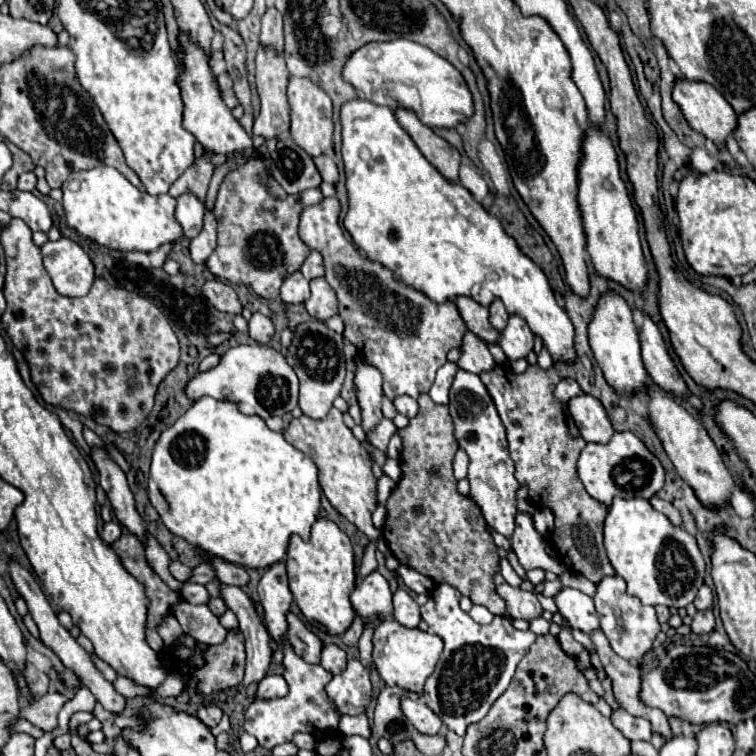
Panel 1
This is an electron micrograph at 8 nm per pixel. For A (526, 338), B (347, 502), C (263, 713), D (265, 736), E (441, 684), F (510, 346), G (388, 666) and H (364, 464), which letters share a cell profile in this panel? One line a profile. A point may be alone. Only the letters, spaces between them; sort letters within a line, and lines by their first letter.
A F
B H
C D
E
G

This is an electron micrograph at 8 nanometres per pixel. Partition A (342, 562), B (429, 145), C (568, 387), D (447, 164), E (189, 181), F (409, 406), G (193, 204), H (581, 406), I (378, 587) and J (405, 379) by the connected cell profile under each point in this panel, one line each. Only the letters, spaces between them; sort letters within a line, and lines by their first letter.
A
B D
C
E
F
G
H
I
J

